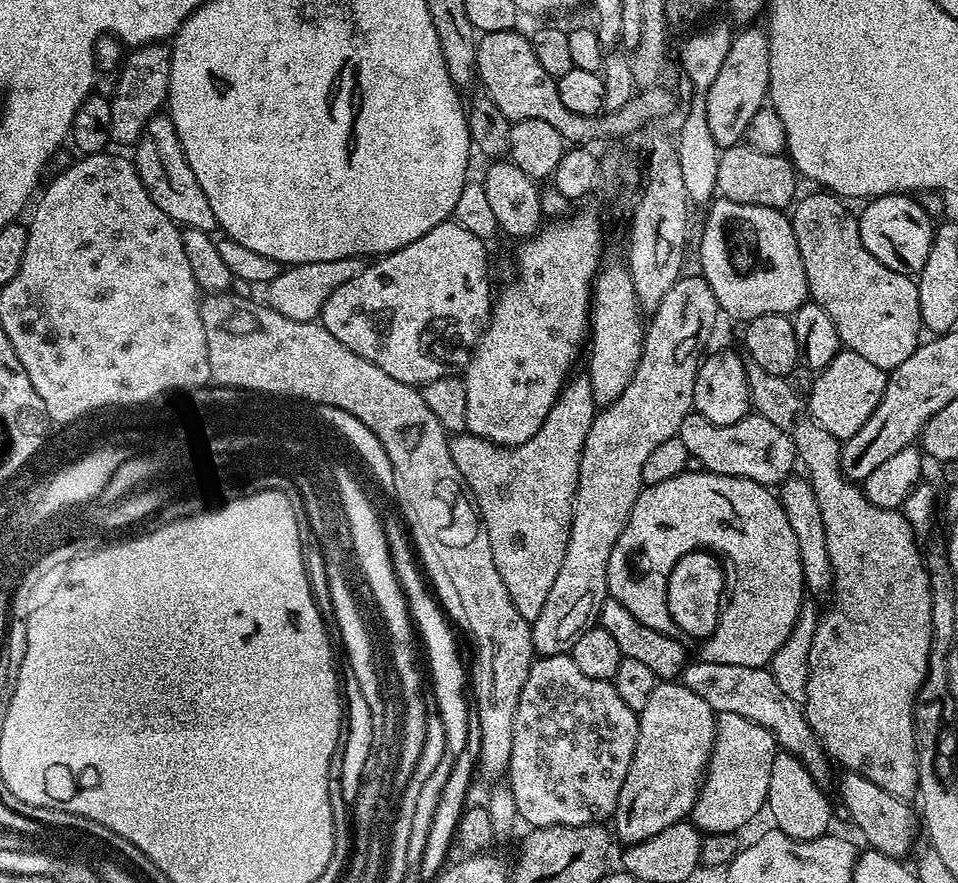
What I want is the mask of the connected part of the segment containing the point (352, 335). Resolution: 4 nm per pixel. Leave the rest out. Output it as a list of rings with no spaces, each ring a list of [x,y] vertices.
[[[449,218],[444,223],[434,226],[434,230],[422,234],[418,242],[410,242],[410,246],[402,246],[386,256],[373,259],[364,267],[362,274],[358,274],[358,278],[350,278],[350,282],[338,286],[338,290],[334,290],[330,298],[326,298],[324,309],[320,311],[318,317],[319,323],[323,324],[326,330],[330,330],[330,334],[334,334],[334,338],[338,338],[342,346],[354,350],[354,354],[366,358],[366,362],[374,362],[378,370],[386,370],[386,374],[390,374],[390,378],[398,378],[398,382],[423,386],[443,376],[453,375],[456,367],[459,369],[467,365],[468,357],[472,349],[476,347],[476,341],[480,339],[480,334],[490,319],[490,309],[494,303],[494,292],[488,289],[488,252],[484,246],[486,244],[483,239],[471,233],[470,230],[464,229],[456,220]]]

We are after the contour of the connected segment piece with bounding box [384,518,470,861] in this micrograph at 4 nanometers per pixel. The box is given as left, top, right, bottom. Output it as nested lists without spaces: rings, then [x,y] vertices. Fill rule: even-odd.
[[[385,519],[384,532],[388,535],[388,549],[392,555],[392,565],[400,583],[399,591],[403,592],[408,602],[409,614],[415,627],[415,635],[421,645],[424,643],[424,652],[428,655],[428,672],[432,675],[430,691],[437,698],[438,714],[441,716],[442,727],[446,736],[446,752],[420,791],[419,799],[415,804],[415,815],[411,821],[407,856],[414,861],[422,861],[426,842],[429,841],[430,822],[433,821],[434,810],[438,807],[443,786],[446,785],[446,780],[450,777],[455,759],[458,758],[458,754],[461,754],[463,747],[466,746],[470,700],[466,695],[466,664],[465,661],[464,664],[460,661],[460,652],[456,649],[457,633],[454,631],[444,609],[440,607],[440,601],[436,599],[425,573],[418,567],[418,560],[414,555],[414,548],[410,543],[410,536],[405,525],[399,519],[396,520]]]

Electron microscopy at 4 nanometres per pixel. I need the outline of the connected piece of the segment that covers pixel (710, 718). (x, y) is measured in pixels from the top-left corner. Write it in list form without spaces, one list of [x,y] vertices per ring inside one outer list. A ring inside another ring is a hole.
[[[678,680],[659,681],[650,694],[646,706],[638,713],[637,720],[639,732],[634,758],[631,759],[630,769],[627,771],[625,781],[622,782],[618,802],[612,815],[615,837],[617,834],[626,846],[650,839],[674,823],[683,821],[691,813],[703,784],[708,760],[712,756],[708,744],[716,743],[716,713],[708,702],[703,701],[698,694],[694,694],[689,687]],[[660,768],[672,768],[672,772],[680,768],[680,776],[660,776]],[[668,780],[680,780],[680,788],[668,788]]]

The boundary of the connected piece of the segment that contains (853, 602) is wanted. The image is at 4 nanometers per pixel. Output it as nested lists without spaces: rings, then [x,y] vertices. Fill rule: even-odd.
[[[751,362],[745,363],[744,369],[746,370],[746,382],[750,390],[752,404],[756,406],[760,404],[758,414],[762,418],[774,422],[774,426],[778,426],[778,430],[785,437],[789,436],[792,439],[789,440],[791,447],[796,449],[799,463],[801,465],[804,463],[805,470],[809,472],[807,475],[810,477],[814,494],[818,498],[818,507],[822,510],[822,523],[826,526],[826,554],[830,554],[830,566],[832,567],[832,586],[830,589],[832,601],[829,602],[828,609],[822,612],[822,615],[817,619],[816,633],[810,642],[806,699],[802,705],[804,716],[808,719],[808,725],[812,728],[812,732],[820,739],[820,744],[825,752],[835,763],[837,760],[838,763],[845,764],[843,766],[845,769],[870,778],[870,782],[874,782],[874,786],[878,786],[890,794],[901,798],[915,797],[920,786],[920,762],[916,742],[916,702],[920,688],[924,685],[924,679],[928,673],[928,659],[932,649],[932,619],[930,618],[932,591],[930,590],[930,578],[928,577],[925,557],[922,555],[922,548],[920,552],[919,546],[916,545],[917,529],[912,527],[903,511],[874,506],[874,502],[870,502],[866,498],[864,489],[859,483],[845,478],[840,469],[841,441],[836,440],[834,434],[830,434],[830,430],[822,430],[822,426],[818,426],[816,419],[808,413],[807,403],[802,399],[802,396],[799,396],[788,385],[789,381],[785,377],[770,374],[767,370],[762,370],[762,366]]]

